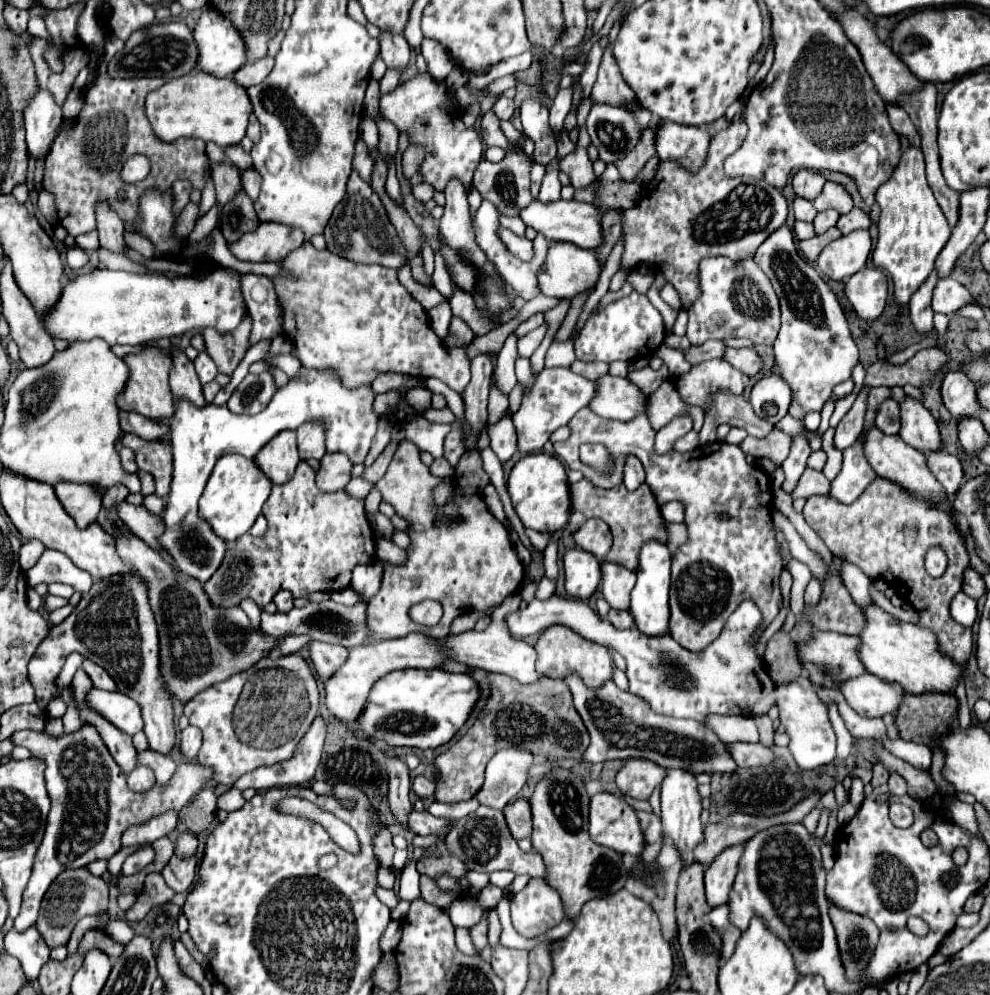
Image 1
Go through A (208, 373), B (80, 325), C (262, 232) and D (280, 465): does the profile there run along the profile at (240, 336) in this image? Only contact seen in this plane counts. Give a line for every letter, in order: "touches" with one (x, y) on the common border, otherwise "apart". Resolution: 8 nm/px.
A: touches (212, 360)
B: touches (225, 332)
C: apart
D: apart

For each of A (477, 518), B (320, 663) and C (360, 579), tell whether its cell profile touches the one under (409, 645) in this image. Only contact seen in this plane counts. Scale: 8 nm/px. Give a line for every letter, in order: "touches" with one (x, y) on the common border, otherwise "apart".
A: touches (402, 636)
B: touches (338, 667)
C: apart

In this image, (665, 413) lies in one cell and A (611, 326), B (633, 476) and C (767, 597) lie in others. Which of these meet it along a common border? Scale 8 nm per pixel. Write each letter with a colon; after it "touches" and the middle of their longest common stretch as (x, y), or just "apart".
A: apart
B: apart
C: touches (649, 422)

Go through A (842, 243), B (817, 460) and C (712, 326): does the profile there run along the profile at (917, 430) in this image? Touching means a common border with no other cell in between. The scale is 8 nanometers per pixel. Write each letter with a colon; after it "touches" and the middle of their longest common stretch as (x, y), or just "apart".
A: apart
B: apart
C: apart

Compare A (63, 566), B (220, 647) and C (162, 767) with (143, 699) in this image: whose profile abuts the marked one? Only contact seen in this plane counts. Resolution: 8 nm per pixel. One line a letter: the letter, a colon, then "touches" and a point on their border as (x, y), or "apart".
A: touches (89, 588)
B: touches (158, 633)
C: touches (158, 753)

